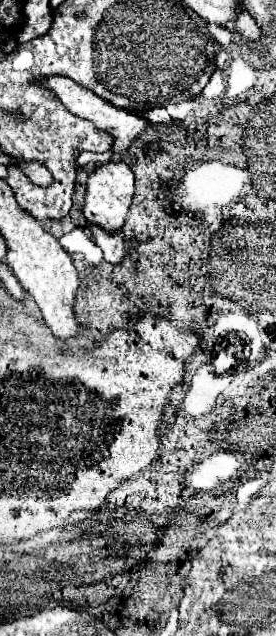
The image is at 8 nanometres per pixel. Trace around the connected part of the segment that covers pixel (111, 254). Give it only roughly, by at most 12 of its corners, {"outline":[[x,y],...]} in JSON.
{"outline":[[91,226],[93,240],[105,260],[119,264],[125,256],[123,232],[103,234]]}

